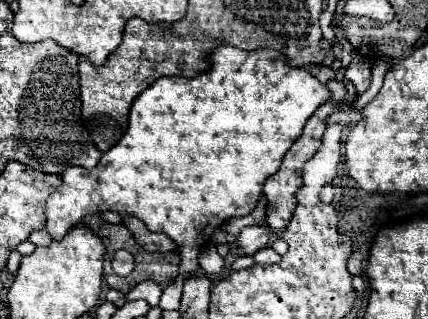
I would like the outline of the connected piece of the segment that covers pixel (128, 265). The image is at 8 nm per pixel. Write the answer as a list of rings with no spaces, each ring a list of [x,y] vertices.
[[[125,249],[118,250],[112,260],[112,267],[116,274],[129,275],[135,266],[134,256]]]

